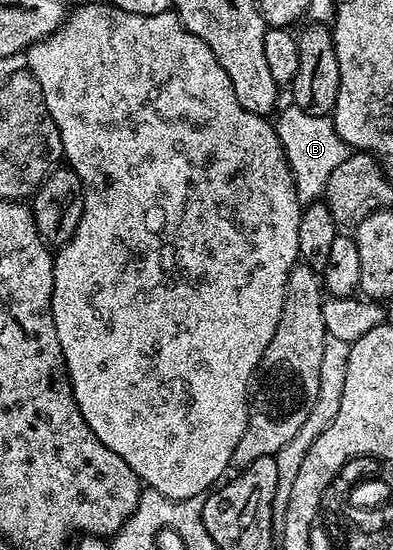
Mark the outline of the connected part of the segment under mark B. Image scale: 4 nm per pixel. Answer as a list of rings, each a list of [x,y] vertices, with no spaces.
[[[297,105],[282,109],[275,120],[277,137],[284,148],[292,170],[296,194],[302,205],[318,201],[324,193],[327,178],[349,155],[349,147],[334,128],[332,117],[309,115]]]

